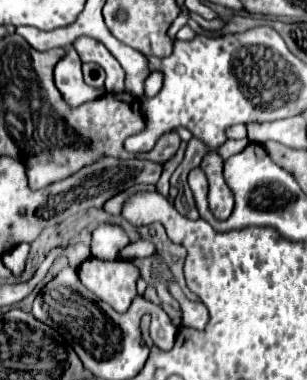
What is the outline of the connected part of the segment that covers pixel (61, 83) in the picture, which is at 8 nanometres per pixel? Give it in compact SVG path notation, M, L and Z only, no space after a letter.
M69 48L67 54L57 62L53 80L55 80L55 86L61 92L63 100L69 102L71 108L77 108L77 106L91 102L105 94L105 90L93 90L91 86L87 86L83 82L81 60L73 48Z

